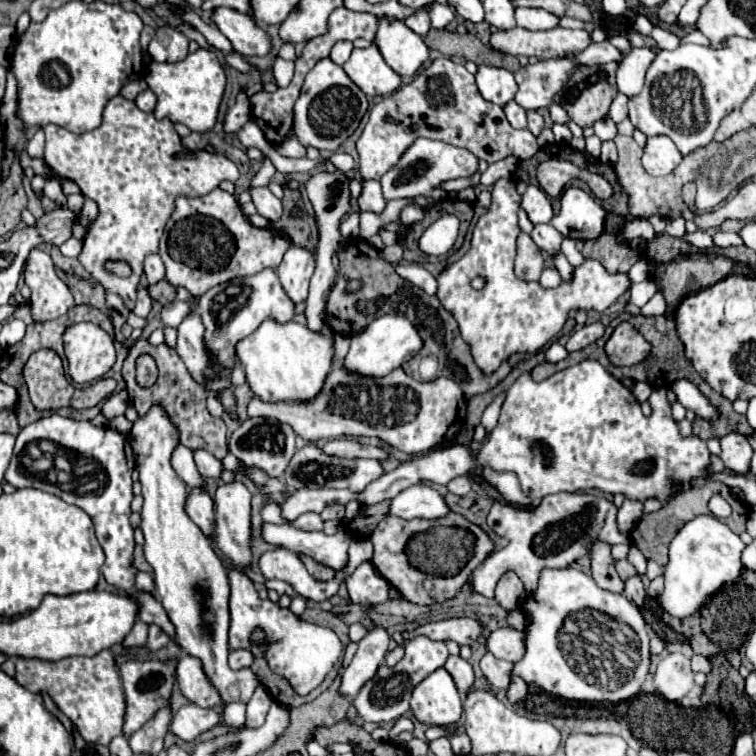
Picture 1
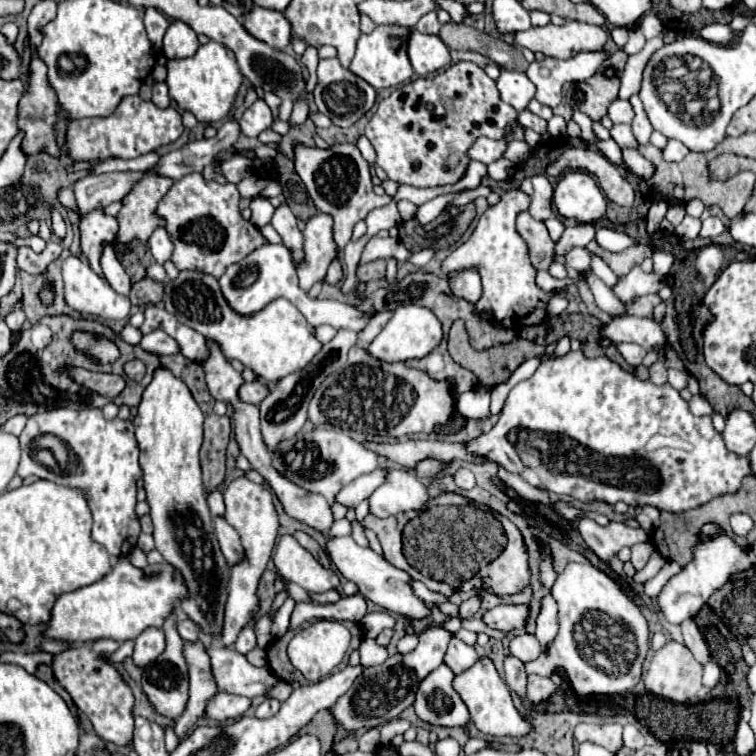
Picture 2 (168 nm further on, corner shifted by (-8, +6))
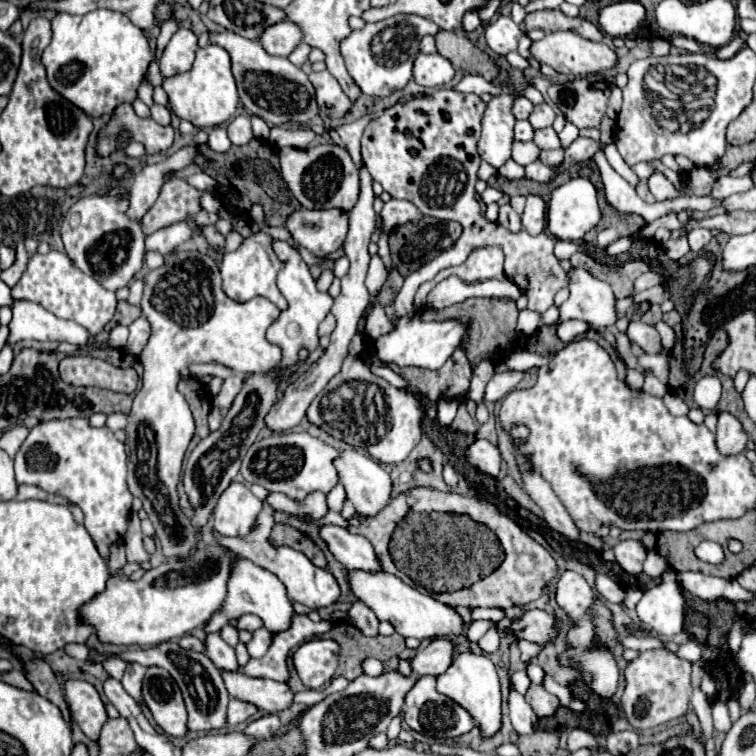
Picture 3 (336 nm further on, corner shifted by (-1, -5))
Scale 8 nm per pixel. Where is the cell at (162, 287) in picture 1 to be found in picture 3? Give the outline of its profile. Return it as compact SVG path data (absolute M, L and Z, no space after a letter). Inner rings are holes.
M118 302L118 310L116 310L116 316L114 316L112 326L114 326L114 324L124 324L124 326L128 326L128 324L132 324L136 318L140 318L140 316L142 316L140 306L130 304L130 302Z

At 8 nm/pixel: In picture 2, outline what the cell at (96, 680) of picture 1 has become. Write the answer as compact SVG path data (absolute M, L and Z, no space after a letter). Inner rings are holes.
M101 639L91 645L75 645L73 649L55 655L53 673L57 681L69 691L73 703L89 717L95 733L117 747L133 747L133 693L121 679L117 669L101 659L101 653L113 653L119 643L113 639Z

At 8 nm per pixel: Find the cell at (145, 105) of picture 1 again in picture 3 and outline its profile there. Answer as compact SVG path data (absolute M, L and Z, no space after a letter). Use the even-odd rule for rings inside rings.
M154 104L154 106L150 108L150 112L152 112L152 120L154 120L154 122L158 122L158 124L162 124L162 126L170 124L170 110L168 110L166 106Z

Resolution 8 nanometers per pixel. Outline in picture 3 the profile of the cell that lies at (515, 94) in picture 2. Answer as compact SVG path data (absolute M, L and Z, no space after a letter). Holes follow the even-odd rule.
M516 98L516 100L512 102L512 114L514 114L516 120L528 118L530 112L532 112L532 102L530 102L530 100L526 100L526 98Z

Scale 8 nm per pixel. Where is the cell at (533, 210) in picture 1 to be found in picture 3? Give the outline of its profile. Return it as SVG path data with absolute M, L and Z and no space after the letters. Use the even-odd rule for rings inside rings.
M536 194L526 196L526 208L522 214L524 230L530 234L540 234L544 230L544 224L546 224L546 202Z

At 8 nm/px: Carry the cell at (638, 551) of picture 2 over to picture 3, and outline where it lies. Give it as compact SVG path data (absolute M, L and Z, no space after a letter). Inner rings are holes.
M624 540L618 542L614 548L616 560L618 564L628 572L628 574L642 574L642 564L646 560L646 550L642 548L642 544L638 540Z

